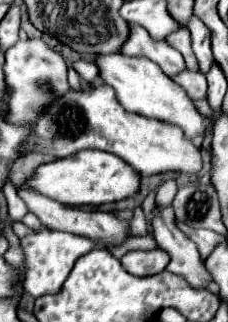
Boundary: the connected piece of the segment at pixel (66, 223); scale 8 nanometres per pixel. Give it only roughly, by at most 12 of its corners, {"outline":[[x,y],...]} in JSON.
{"outline":[[17,189],[47,229],[123,243],[129,223],[113,213],[65,207],[31,189]]}

